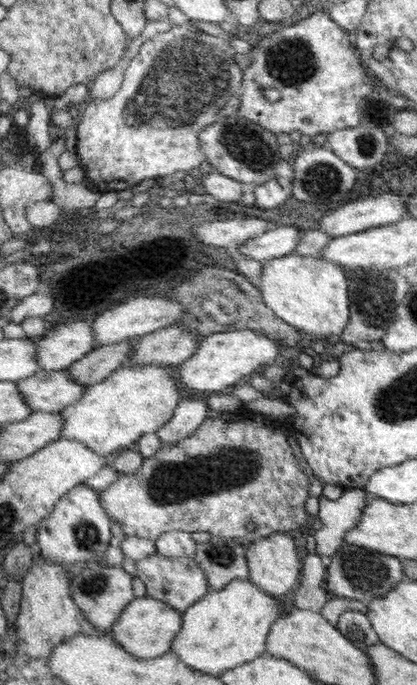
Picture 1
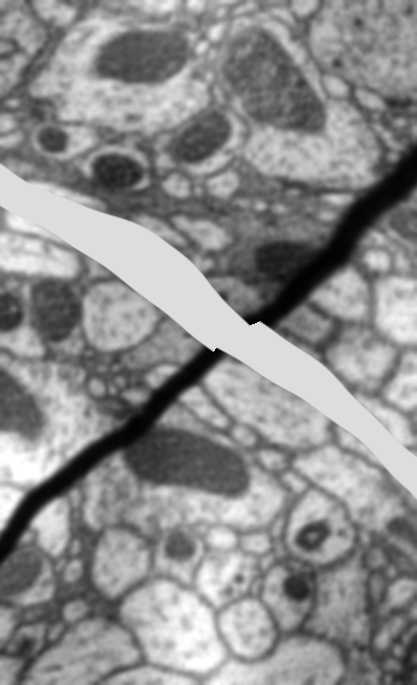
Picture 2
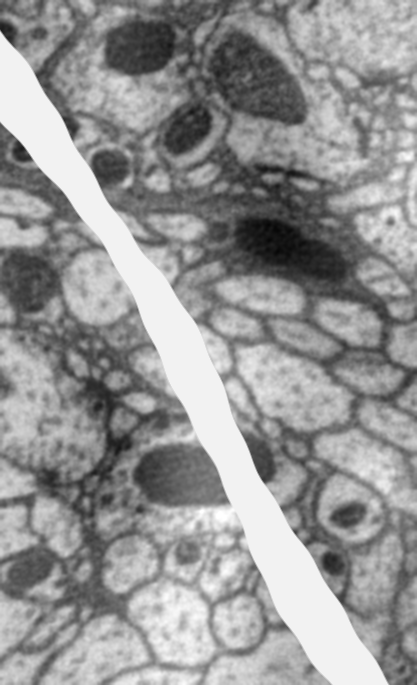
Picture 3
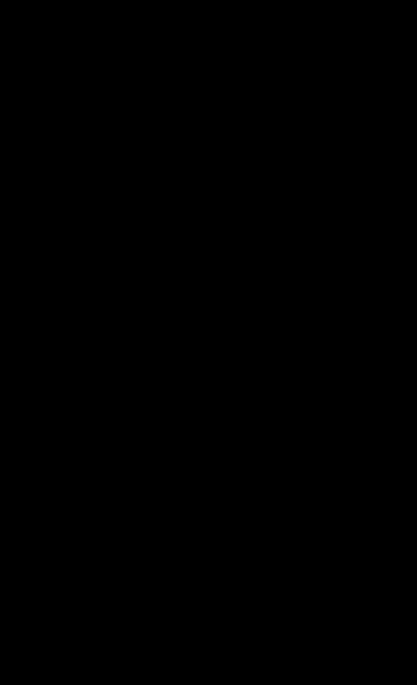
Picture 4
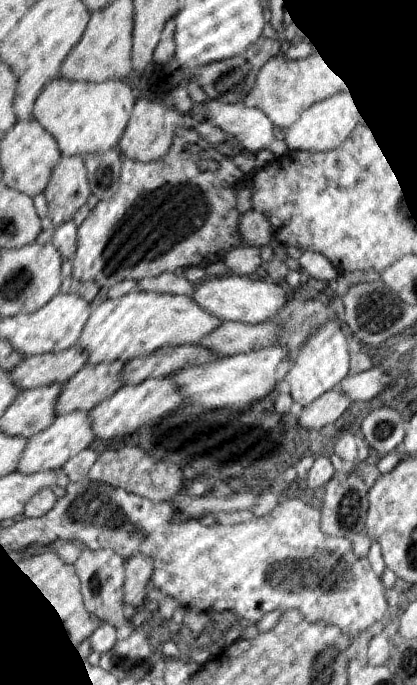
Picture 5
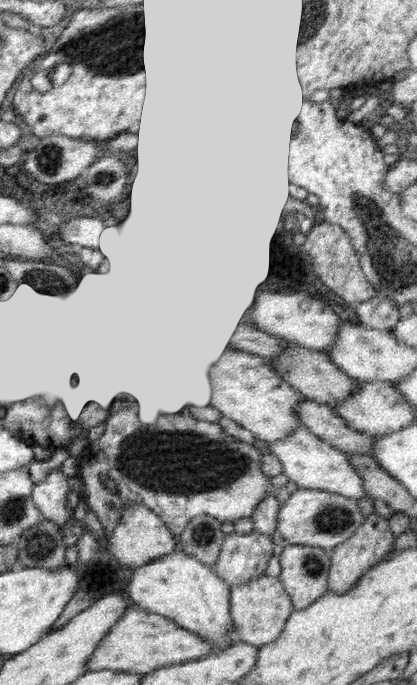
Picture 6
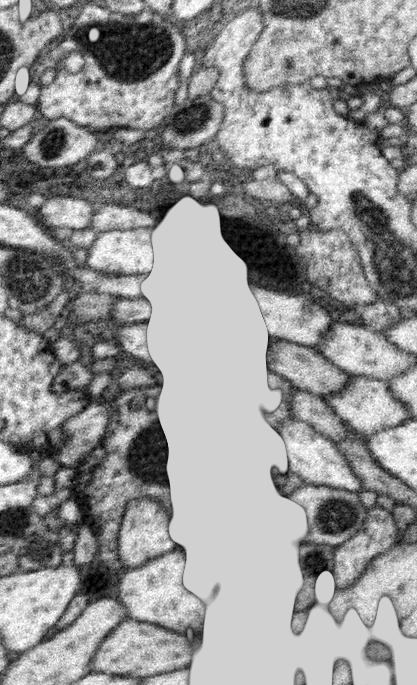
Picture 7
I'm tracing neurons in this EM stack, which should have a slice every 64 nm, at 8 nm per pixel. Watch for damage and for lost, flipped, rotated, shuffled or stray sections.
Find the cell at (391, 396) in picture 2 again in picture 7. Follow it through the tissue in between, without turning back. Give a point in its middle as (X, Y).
(370, 406)

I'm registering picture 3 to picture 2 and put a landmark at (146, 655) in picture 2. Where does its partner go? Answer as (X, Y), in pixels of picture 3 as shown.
(150, 655)

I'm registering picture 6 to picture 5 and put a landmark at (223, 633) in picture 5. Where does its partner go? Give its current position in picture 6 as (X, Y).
(355, 101)

